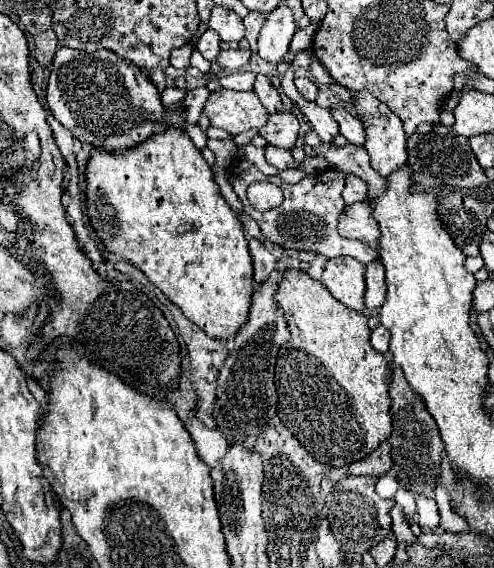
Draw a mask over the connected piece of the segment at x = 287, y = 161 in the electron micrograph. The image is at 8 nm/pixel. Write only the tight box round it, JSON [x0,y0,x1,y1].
[266,145,298,171]

